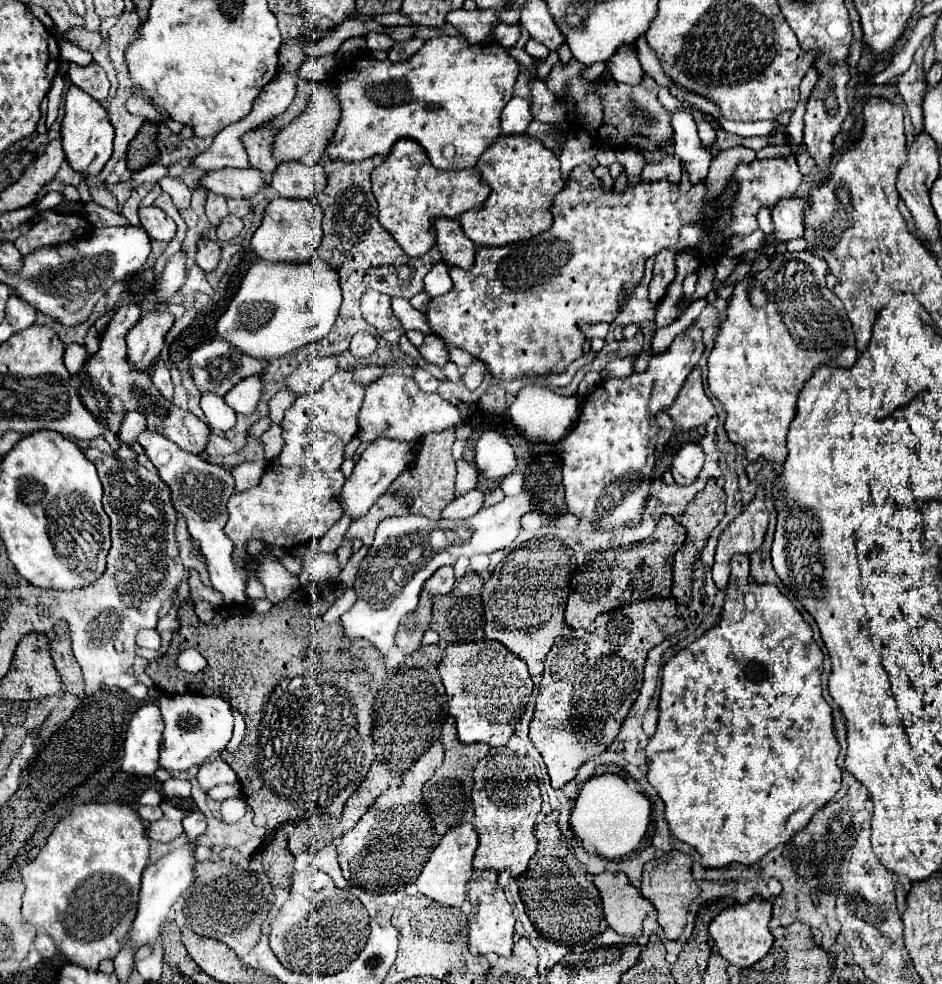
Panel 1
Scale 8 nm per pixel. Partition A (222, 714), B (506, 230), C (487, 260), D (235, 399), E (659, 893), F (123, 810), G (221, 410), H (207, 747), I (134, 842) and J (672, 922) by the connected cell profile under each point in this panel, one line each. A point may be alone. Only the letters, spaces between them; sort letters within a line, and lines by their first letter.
A H
B
C
D
E J
F I
G

